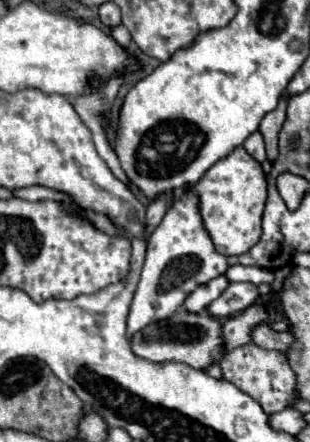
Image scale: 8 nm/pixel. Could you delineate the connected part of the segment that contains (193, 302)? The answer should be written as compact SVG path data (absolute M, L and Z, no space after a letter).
M219 276L219 278L213 278L211 282L203 284L203 286L197 286L183 302L183 308L187 312L203 312L215 298L219 298L219 294L227 288L227 278L225 276Z

